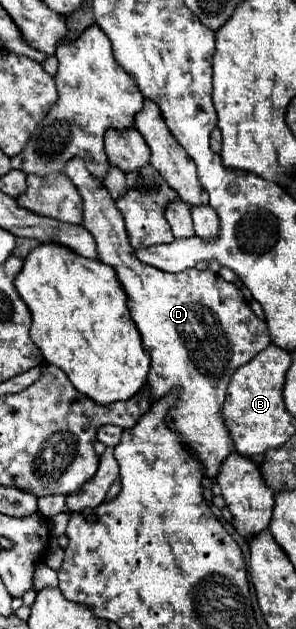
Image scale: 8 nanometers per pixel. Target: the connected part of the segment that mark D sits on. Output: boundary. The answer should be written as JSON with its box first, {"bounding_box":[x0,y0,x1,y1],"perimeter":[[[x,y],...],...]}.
{"bounding_box":[64,157,270,479],"perimeter":[[[78,157],[66,165],[64,173],[70,177],[70,181],[76,185],[76,189],[82,195],[82,201],[84,201],[84,223],[82,225],[96,239],[100,261],[110,265],[116,271],[118,281],[128,297],[126,305],[130,309],[130,315],[144,339],[144,349],[152,359],[148,379],[146,379],[150,401],[156,403],[162,397],[166,397],[168,393],[178,395],[178,403],[166,413],[166,425],[180,435],[182,445],[186,445],[190,457],[194,457],[196,461],[202,463],[204,475],[208,479],[216,479],[220,465],[230,457],[230,453],[236,453],[234,441],[230,439],[230,433],[228,433],[224,417],[222,417],[222,403],[226,397],[226,387],[238,367],[248,363],[256,353],[260,353],[262,349],[266,349],[270,345],[268,327],[266,327],[264,319],[258,319],[252,313],[252,309],[244,301],[242,291],[234,283],[228,283],[220,275],[212,273],[210,269],[206,269],[206,271],[186,269],[186,271],[180,271],[174,275],[174,273],[164,273],[160,269],[154,269],[154,267],[138,261],[132,253],[134,251],[132,245],[128,243],[122,215],[118,213],[118,207],[112,201],[108,189],[98,185],[94,181],[94,177],[90,177],[84,161]]]}

